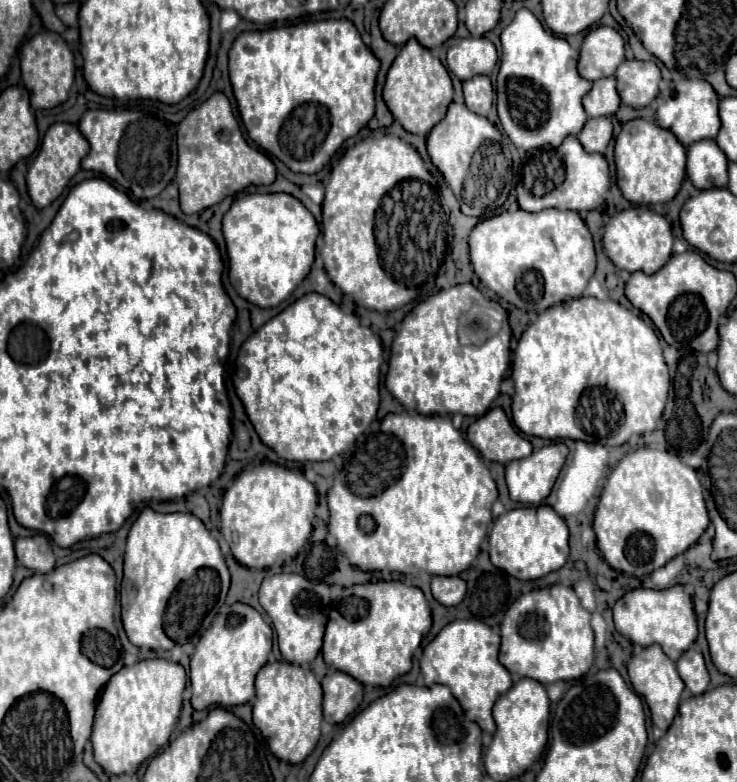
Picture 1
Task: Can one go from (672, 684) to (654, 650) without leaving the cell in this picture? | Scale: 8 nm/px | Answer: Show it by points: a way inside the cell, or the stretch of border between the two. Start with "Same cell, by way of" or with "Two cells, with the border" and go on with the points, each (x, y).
Same cell, by way of (673, 678)

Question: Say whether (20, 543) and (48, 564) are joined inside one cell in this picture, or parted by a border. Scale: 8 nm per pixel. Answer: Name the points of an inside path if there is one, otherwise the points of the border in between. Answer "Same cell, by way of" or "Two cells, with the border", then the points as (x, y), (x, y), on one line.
Same cell, by way of (34, 550)

